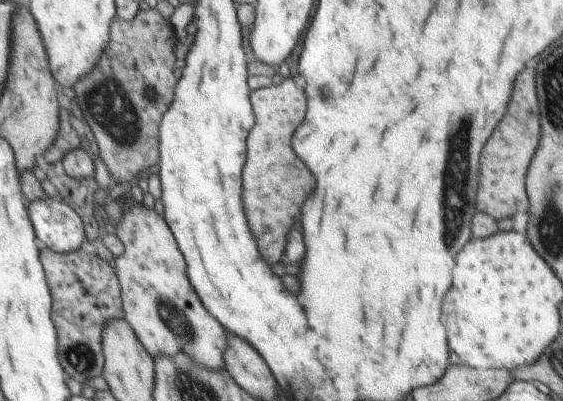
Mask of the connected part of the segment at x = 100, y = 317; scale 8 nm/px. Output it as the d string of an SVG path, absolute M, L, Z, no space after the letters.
M43 247L40 250L40 262L52 299L51 319L60 341L60 366L68 377L79 383L98 378L102 374L102 326L110 318L120 320L124 317L120 306L121 285L105 260L100 260L96 255L86 254L80 249L57 253Z

